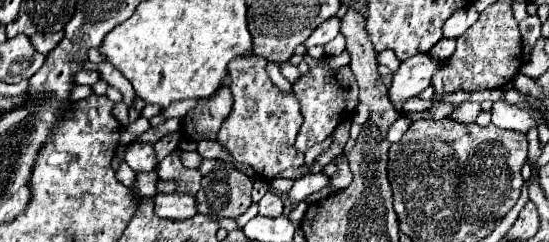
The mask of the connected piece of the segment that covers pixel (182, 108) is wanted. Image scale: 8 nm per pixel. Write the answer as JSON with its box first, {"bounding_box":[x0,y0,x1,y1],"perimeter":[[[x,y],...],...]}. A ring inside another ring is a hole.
{"bounding_box":[150,99,198,127],"perimeter":[[[195,99],[174,102],[168,108],[161,110],[158,115],[151,118],[150,124],[152,127],[156,127],[170,118],[181,119],[197,105],[197,102],[198,100]]]}

